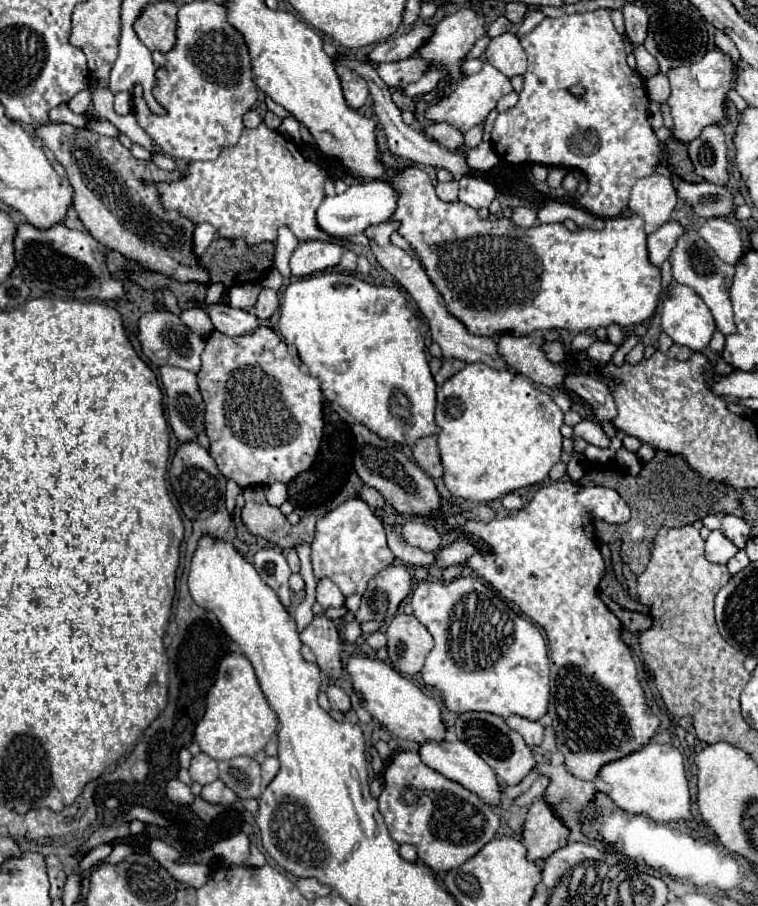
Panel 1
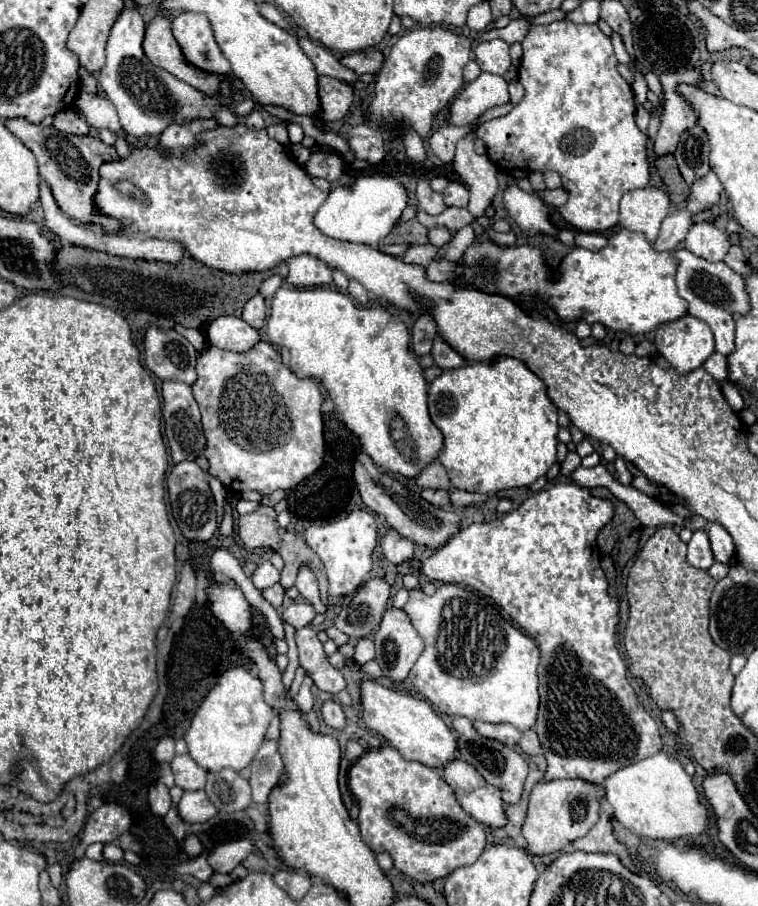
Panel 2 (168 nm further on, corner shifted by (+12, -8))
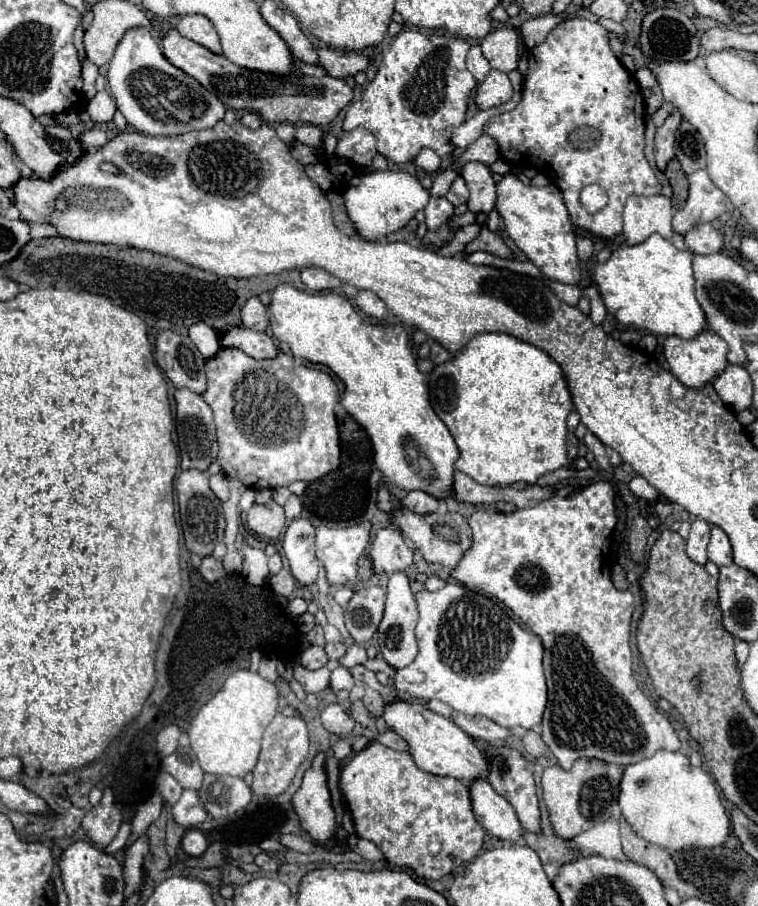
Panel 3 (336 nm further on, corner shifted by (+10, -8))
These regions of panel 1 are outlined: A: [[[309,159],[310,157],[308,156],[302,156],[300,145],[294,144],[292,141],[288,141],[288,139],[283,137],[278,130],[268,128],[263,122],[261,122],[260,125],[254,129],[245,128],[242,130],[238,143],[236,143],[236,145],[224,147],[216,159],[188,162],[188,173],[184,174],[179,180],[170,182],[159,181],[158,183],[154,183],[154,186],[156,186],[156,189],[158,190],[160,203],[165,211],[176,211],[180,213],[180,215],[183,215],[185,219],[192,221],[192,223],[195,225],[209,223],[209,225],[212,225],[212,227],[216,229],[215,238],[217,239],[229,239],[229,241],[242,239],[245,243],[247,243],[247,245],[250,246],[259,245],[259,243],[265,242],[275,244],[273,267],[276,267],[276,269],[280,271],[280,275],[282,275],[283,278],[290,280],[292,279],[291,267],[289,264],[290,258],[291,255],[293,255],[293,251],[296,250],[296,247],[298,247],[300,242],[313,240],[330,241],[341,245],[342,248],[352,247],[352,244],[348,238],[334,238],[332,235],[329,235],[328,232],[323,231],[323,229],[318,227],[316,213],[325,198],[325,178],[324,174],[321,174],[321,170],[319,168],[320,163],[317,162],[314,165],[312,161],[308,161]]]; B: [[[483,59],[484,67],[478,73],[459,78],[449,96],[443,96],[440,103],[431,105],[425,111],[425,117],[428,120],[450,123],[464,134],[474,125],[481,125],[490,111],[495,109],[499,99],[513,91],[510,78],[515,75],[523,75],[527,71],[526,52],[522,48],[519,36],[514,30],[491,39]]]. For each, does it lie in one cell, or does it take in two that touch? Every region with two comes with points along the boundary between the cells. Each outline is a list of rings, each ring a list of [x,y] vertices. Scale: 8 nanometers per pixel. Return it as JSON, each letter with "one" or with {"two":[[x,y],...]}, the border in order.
{"A":{"two":[[301,241],[284,226],[278,230],[275,243]]},"B":{"two":[[484,61],[495,66],[509,78]]}}

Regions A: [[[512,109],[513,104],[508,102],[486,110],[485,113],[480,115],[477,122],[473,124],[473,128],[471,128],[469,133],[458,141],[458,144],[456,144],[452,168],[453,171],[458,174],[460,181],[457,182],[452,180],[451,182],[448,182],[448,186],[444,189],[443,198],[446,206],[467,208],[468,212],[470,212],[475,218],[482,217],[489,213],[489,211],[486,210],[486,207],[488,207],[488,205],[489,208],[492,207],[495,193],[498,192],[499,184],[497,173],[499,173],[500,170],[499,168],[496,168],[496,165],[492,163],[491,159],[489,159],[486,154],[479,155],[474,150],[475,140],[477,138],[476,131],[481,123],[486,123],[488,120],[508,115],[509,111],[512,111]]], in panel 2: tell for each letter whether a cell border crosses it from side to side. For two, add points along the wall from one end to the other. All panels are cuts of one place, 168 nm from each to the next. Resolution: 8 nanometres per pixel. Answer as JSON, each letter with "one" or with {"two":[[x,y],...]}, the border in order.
{"A":{"two":[[460,181],[468,190],[467,207]]}}

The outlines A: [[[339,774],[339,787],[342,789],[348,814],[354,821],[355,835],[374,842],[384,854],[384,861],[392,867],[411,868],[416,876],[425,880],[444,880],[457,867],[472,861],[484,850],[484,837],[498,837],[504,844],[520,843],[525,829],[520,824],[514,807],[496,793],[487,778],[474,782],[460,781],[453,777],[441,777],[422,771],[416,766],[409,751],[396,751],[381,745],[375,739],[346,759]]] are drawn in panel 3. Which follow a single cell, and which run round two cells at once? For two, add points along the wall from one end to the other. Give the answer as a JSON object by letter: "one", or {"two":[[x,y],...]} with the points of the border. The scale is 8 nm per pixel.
{"A":{"two":[[470,783],[472,812],[475,820],[488,836]]}}

